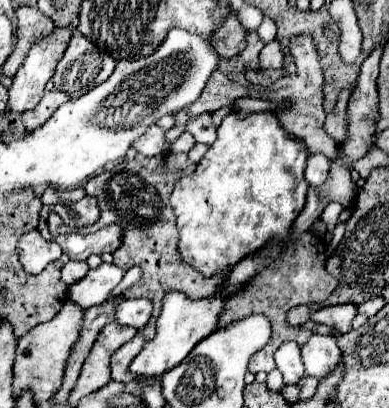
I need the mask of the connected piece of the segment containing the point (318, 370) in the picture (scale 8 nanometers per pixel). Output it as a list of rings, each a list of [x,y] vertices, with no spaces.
[[[313,333],[301,347],[301,355],[305,363],[305,375],[319,381],[323,381],[341,363],[341,349],[333,335]]]

